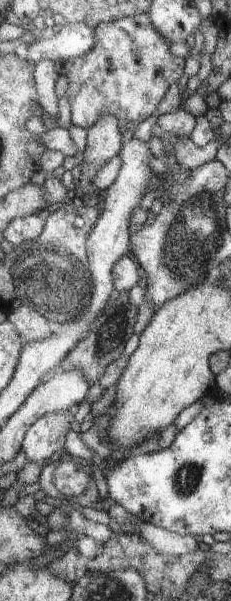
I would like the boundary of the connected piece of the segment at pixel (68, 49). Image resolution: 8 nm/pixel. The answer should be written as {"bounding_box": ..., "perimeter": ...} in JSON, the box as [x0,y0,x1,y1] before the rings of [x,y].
{"bounding_box":[25,22,94,65],"perimeter":[[[69,22],[56,28],[56,35],[40,42],[28,43],[25,59],[37,65],[43,58],[53,60],[74,58],[87,53],[94,44],[94,28],[81,22]]]}

